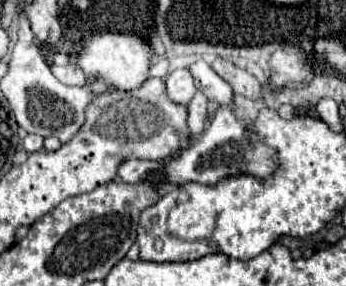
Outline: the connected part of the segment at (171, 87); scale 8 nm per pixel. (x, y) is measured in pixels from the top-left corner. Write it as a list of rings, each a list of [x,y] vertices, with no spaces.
[[[178,69],[178,71],[170,73],[168,79],[166,79],[166,93],[174,103],[186,105],[192,99],[192,95],[196,93],[194,79],[192,79],[190,71],[188,69]]]

